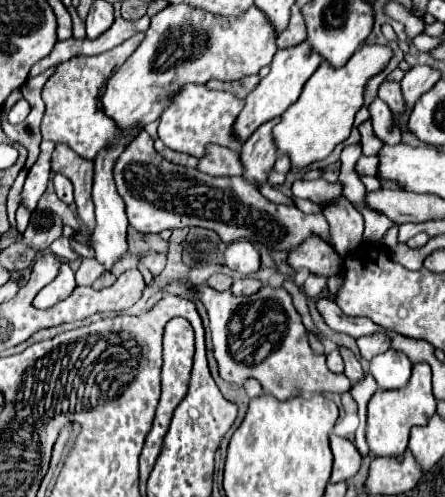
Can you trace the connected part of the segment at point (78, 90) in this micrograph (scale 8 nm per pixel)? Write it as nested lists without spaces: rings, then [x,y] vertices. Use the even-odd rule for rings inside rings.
[[[133,35],[103,55],[73,57],[57,67],[55,75],[43,87],[43,101],[47,107],[41,123],[43,139],[49,139],[53,143],[67,143],[83,159],[93,159],[99,149],[107,147],[107,143],[119,137],[115,123],[111,123],[111,119],[107,119],[99,107],[99,95],[103,95],[107,79],[127,61],[127,57],[131,57],[143,37],[145,35]]]

